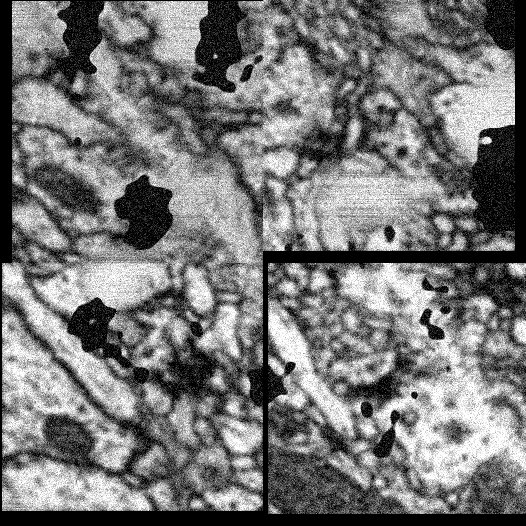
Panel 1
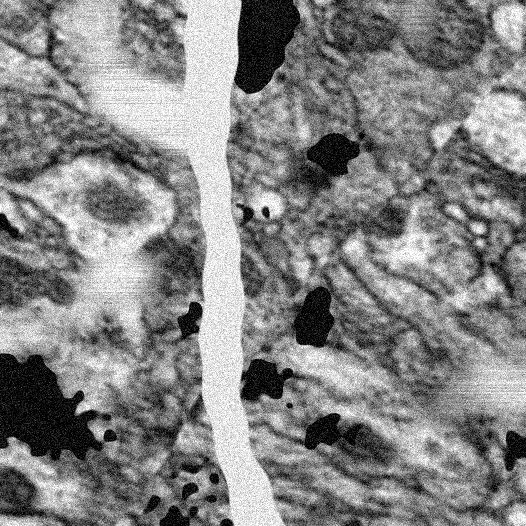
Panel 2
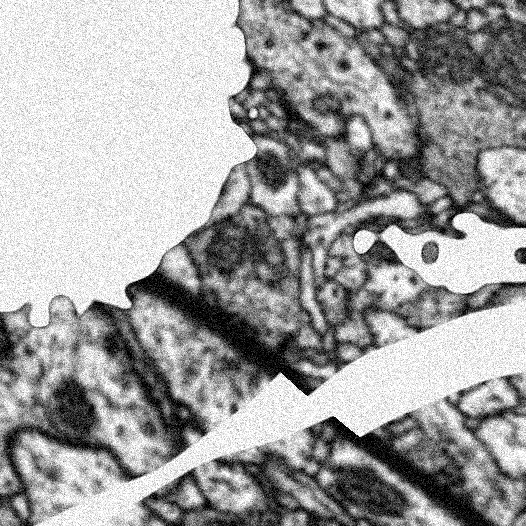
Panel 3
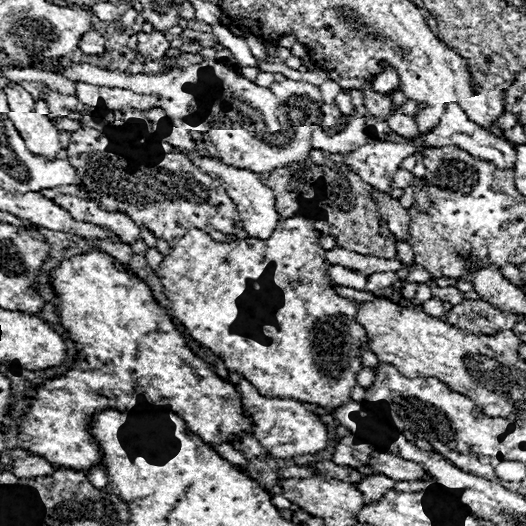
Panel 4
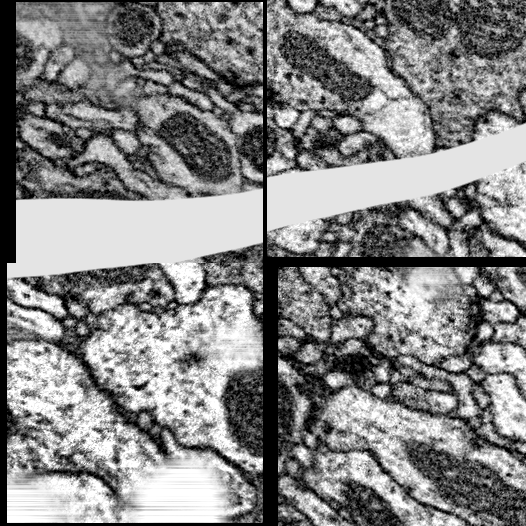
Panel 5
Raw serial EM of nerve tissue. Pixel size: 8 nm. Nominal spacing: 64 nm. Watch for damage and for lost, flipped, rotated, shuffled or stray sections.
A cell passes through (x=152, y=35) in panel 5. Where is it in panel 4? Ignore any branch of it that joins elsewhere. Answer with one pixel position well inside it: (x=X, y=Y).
(x=161, y=5)

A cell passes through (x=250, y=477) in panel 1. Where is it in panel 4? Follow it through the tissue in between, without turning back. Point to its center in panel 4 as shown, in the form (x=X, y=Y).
(x=351, y=451)

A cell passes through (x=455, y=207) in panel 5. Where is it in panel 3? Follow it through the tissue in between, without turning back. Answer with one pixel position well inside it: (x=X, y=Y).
(x=442, y=205)

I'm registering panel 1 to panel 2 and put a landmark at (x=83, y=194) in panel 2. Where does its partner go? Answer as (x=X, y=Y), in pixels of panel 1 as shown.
(x=422, y=416)

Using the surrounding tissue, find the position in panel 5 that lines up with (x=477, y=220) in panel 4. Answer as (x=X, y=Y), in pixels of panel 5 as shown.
(x=414, y=302)

